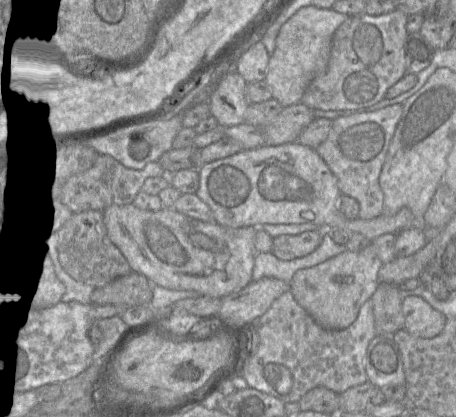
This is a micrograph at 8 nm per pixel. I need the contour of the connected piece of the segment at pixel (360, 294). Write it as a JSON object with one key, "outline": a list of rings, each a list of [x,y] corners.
{"outline":[[[372,241],[361,251],[344,252],[310,268],[299,269],[290,283],[290,291],[294,299],[301,305],[315,322],[327,330],[343,330],[349,327],[357,318],[361,306],[371,299],[372,295],[378,288],[378,272],[382,266],[376,248]]]}

